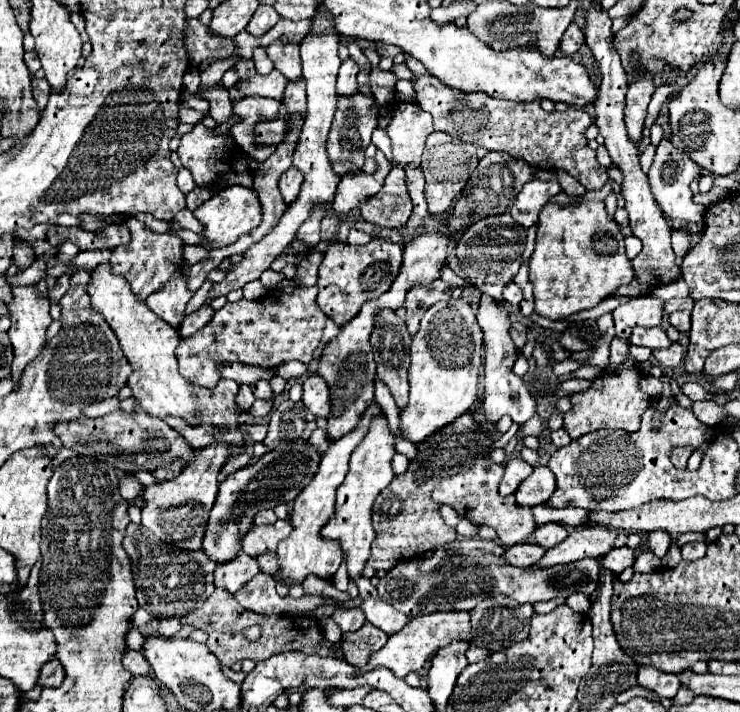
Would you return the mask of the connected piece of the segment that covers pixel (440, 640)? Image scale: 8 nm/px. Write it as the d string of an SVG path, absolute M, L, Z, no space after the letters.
M439 611L439 613L429 613L429 615L419 615L415 619L411 619L409 627L405 627L403 631L391 635L387 639L387 643L371 655L369 663L361 669L373 669L373 667L387 667L391 669L397 677L405 677L411 671L421 671L425 665L425 659L429 659L439 647L449 645L451 641L471 641L473 639L473 629L471 629L471 613L467 611Z

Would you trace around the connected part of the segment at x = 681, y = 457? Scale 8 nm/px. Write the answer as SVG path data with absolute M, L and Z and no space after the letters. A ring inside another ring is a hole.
M687 447L673 449L671 461L673 461L673 465L675 465L677 469L687 469L687 459L689 459L689 455L691 455L691 449L687 449Z

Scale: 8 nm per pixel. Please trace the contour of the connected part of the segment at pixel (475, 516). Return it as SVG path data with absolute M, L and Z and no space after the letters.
M481 457L467 471L461 471L449 479L443 479L433 491L433 501L441 505L451 505L463 519L469 519L475 525L493 527L503 547L525 543L531 539L537 527L533 519L533 511L529 507L517 505L515 495L507 495L507 497L499 495L497 487L499 487L501 475L503 475L503 465L493 463L489 457Z

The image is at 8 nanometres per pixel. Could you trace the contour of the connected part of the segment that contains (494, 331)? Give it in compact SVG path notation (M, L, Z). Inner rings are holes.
M481 295L477 321L485 333L485 343L483 343L485 347L485 393L483 393L485 415L493 423L497 423L503 415L511 415L511 419L521 425L535 415L537 395L531 393L523 383L523 379L513 373L513 365L517 361L517 355L515 355L517 349L509 337L511 321L509 321L507 307L503 303L497 303L489 295Z

